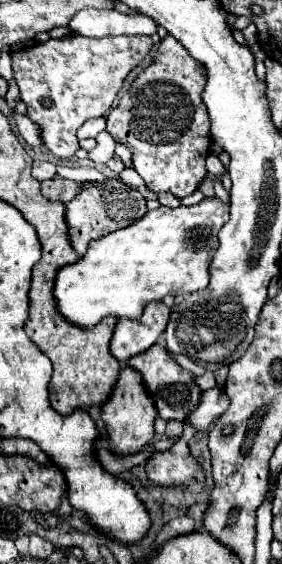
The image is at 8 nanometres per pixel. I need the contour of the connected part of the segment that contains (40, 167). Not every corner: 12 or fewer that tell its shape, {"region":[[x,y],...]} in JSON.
{"region":[[33,162],[33,178],[39,182],[53,178],[55,164],[51,162]]}

